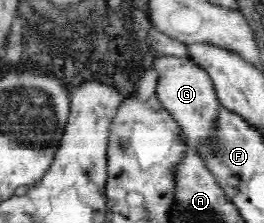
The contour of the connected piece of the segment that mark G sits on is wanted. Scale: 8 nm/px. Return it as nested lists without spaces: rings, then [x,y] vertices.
[[[172,55],[151,57],[148,64],[159,70],[156,99],[183,130],[184,135],[187,136],[188,147],[196,150],[196,147],[202,146],[206,137],[214,130],[216,111],[220,105],[211,76],[188,57],[173,57]]]

